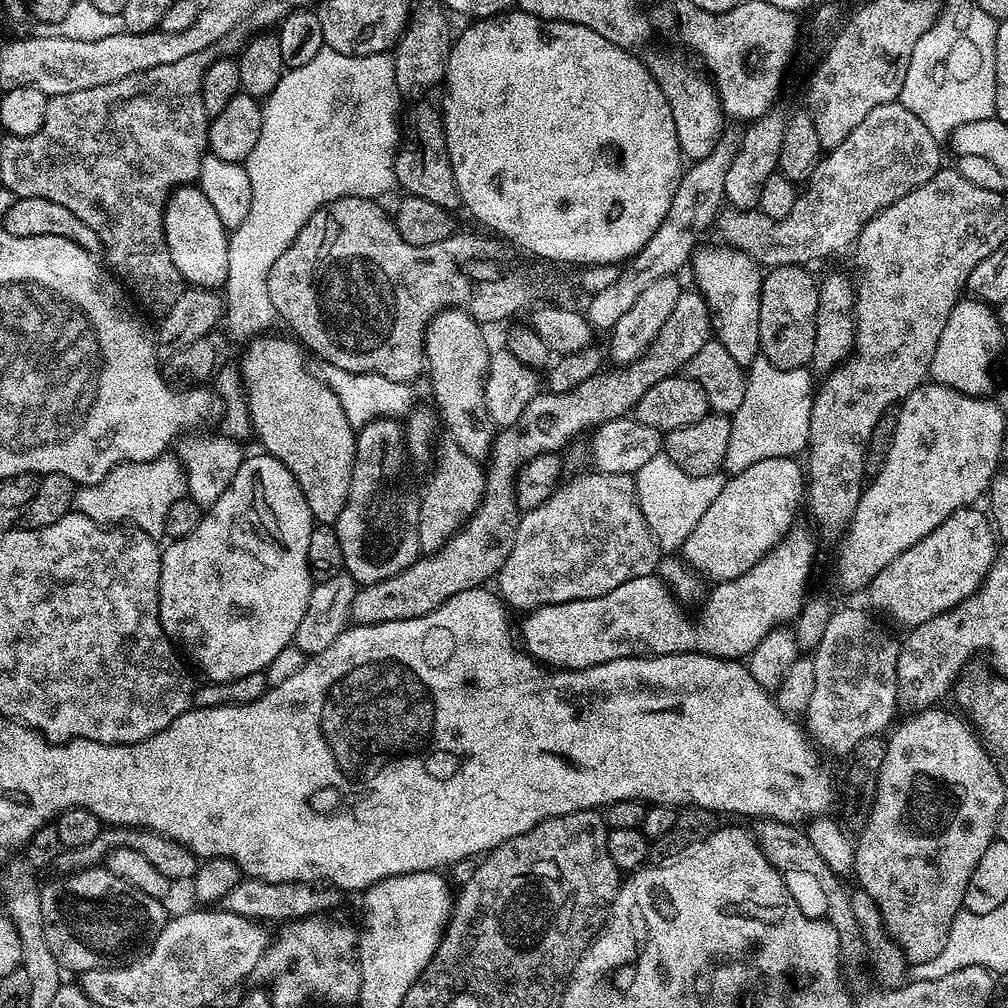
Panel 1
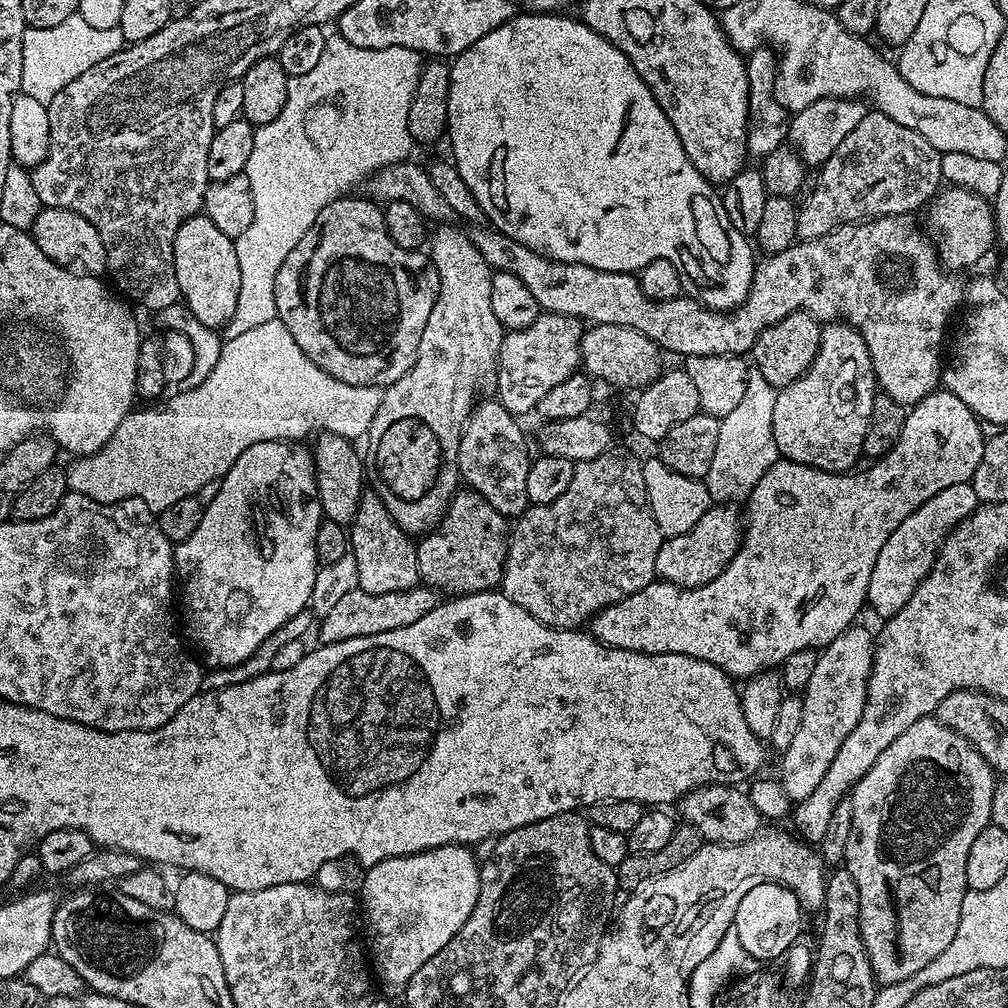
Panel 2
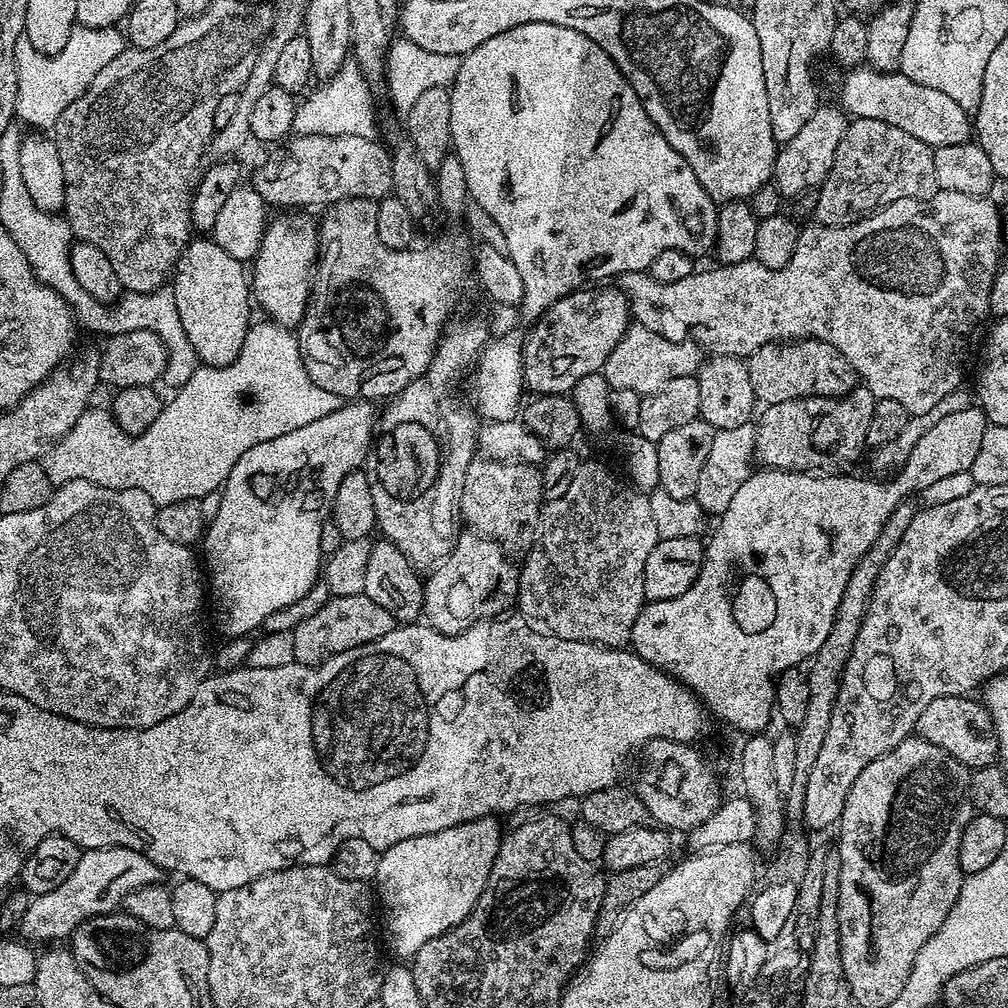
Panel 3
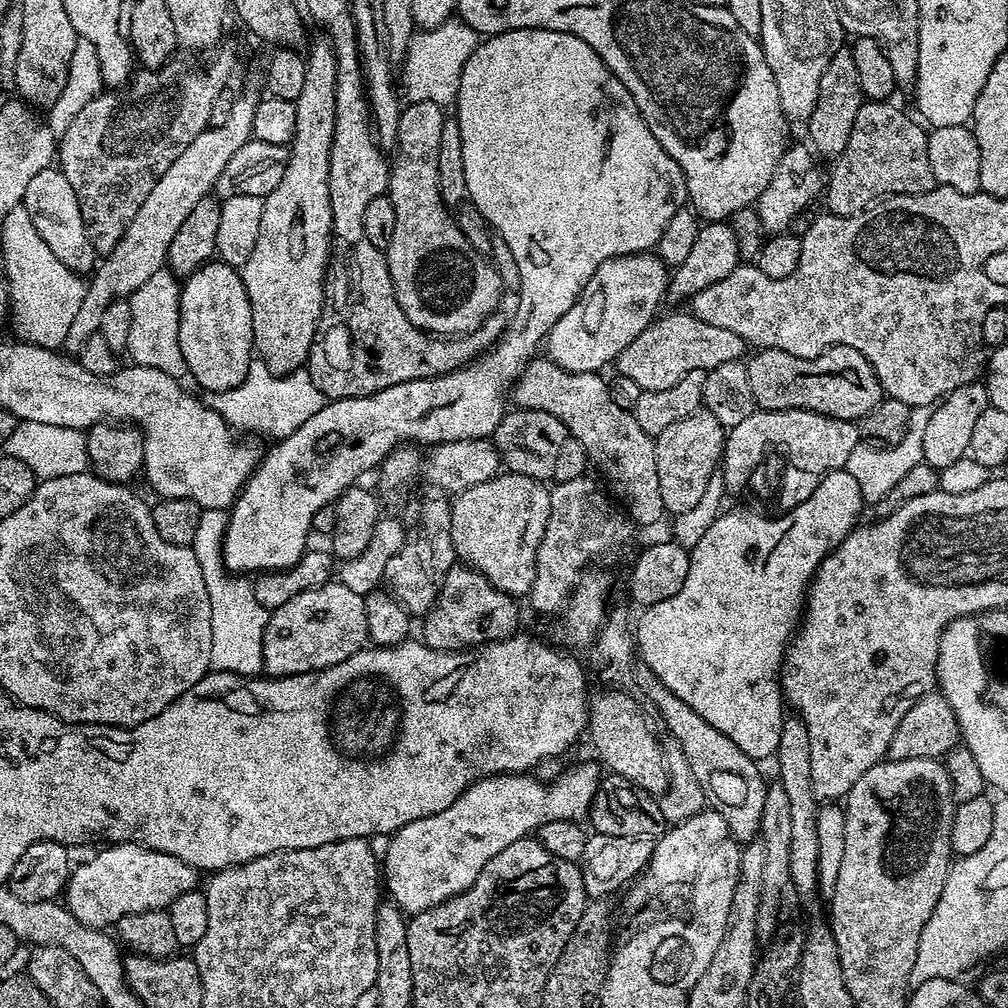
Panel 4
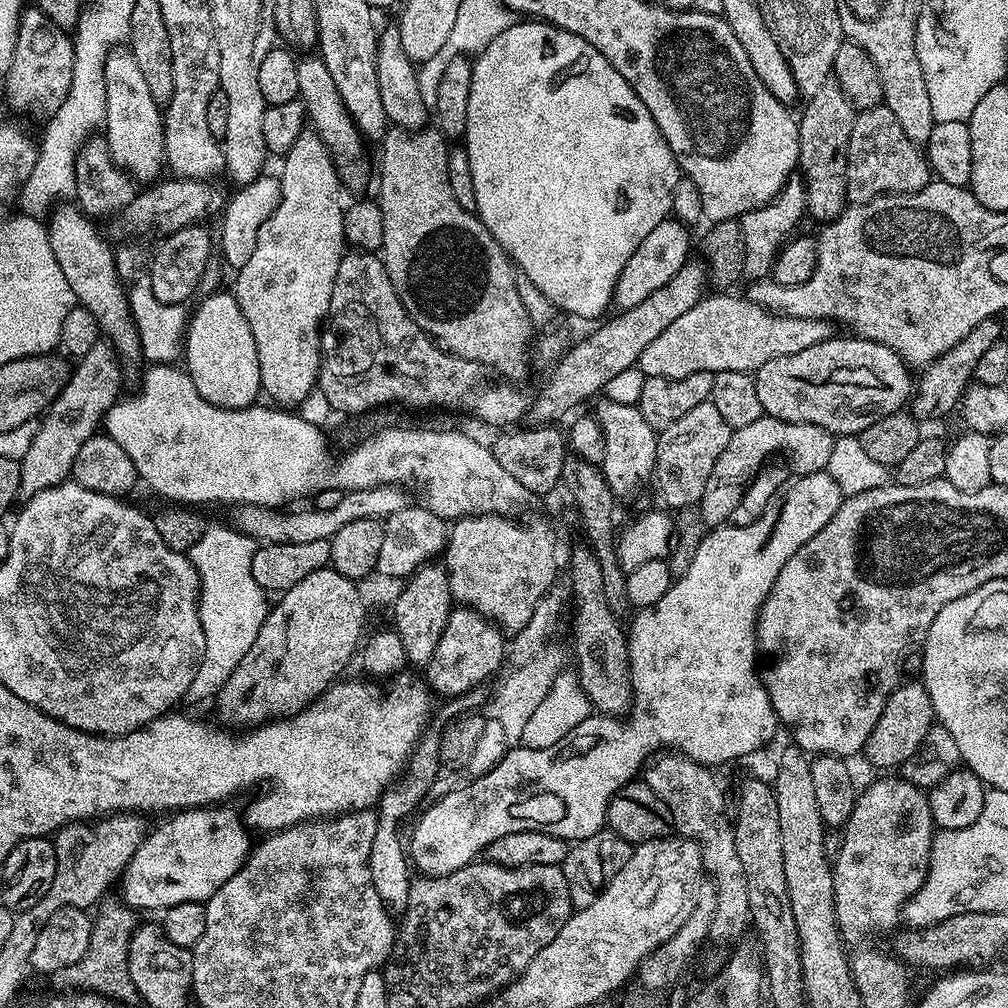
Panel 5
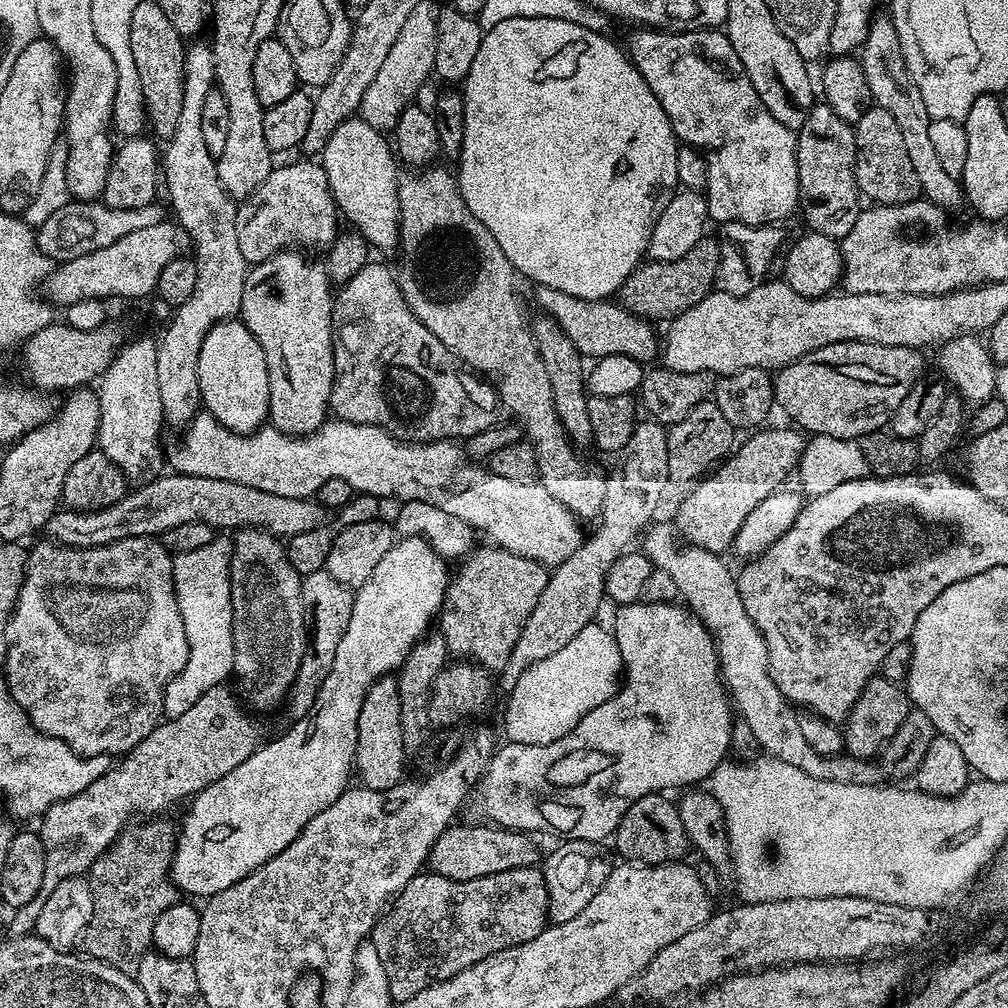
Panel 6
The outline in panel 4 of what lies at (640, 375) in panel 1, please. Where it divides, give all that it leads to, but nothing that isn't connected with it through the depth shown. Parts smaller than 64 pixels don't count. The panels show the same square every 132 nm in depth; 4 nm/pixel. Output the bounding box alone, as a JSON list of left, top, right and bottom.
[262,582,368,678]

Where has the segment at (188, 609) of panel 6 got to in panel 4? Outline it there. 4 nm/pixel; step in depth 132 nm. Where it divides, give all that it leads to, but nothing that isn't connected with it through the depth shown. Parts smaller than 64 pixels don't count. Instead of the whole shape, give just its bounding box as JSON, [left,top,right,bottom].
[191,508,270,678]

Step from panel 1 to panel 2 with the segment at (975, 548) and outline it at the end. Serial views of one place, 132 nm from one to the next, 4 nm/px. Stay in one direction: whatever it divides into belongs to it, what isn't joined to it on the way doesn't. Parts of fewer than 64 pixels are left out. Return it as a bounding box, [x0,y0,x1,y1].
[867,482,980,617]

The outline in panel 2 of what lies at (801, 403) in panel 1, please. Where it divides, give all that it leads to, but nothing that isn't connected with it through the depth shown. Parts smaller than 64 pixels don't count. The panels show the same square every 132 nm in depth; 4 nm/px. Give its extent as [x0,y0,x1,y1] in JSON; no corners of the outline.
[702,368,780,504]

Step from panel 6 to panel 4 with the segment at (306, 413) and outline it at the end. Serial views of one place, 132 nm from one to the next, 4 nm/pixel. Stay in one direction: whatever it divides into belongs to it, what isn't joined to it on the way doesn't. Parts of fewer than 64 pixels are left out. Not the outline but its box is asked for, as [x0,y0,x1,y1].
[242,38,338,376]

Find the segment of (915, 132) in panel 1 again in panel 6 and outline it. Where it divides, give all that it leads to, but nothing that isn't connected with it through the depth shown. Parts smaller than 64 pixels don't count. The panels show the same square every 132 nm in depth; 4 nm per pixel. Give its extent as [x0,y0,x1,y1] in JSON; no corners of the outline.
[854,107,921,204]

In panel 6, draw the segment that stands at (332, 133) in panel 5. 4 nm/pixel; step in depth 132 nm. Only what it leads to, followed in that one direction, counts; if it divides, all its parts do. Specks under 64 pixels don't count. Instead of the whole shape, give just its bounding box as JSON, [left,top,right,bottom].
[322,118,402,252]

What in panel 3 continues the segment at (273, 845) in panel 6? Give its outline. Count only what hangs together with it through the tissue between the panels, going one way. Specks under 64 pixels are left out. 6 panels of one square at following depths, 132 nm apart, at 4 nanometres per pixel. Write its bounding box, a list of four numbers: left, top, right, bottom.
[19,848,161,942]

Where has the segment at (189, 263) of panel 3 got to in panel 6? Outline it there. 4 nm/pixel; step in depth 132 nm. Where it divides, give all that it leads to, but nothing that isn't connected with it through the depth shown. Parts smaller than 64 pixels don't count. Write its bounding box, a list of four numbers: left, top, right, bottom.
[198,320,270,432]

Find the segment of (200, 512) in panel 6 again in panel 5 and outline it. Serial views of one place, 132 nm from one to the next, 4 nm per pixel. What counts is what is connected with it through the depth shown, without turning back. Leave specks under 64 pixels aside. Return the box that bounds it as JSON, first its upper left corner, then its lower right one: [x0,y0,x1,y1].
[235,484,407,543]

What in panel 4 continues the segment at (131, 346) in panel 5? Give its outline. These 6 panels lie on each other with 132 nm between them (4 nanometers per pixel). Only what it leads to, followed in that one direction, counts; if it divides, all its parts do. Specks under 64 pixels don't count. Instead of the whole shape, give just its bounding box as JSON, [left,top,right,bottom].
[23,167,98,274]

